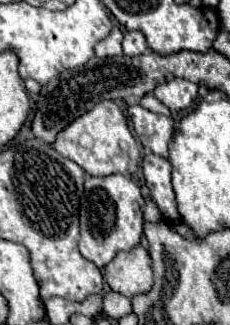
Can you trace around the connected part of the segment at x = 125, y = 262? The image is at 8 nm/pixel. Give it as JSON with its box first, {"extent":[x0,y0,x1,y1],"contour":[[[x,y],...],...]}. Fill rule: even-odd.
{"extent":[103,246,153,298],"contour":[[[135,246],[133,250],[119,252],[103,268],[103,278],[113,292],[119,292],[127,298],[149,292],[153,286],[149,252],[143,246]]]}

